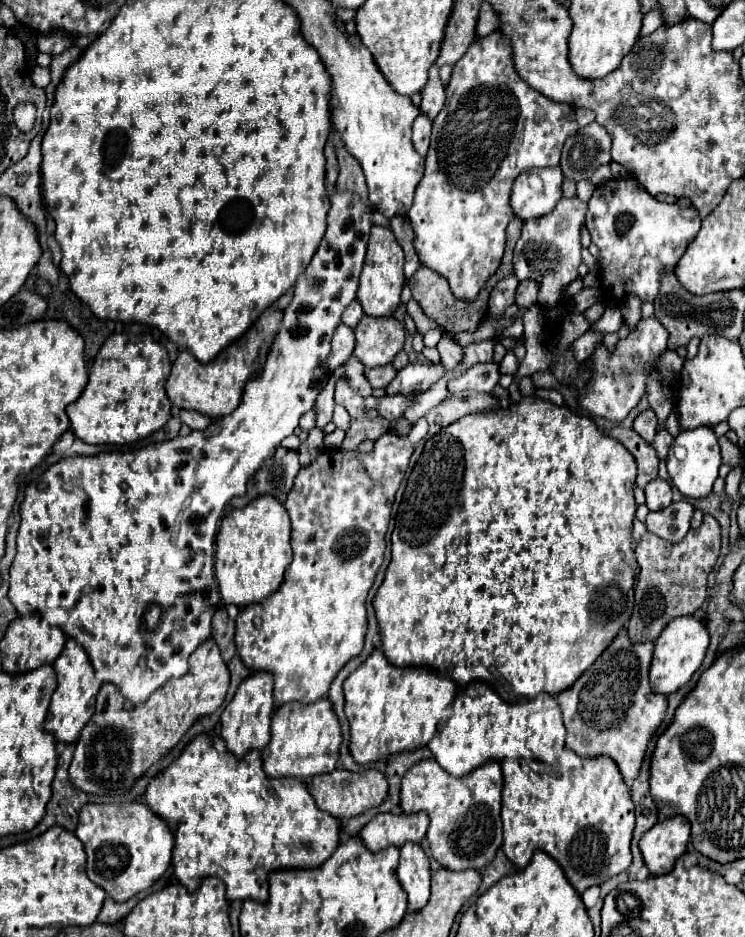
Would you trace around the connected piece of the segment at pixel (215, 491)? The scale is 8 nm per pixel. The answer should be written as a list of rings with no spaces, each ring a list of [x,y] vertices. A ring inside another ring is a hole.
[[[334,193],[332,195],[332,207],[328,211],[328,227],[326,227],[326,235],[322,237],[310,265],[306,267],[306,271],[298,277],[296,285],[294,285],[294,299],[292,303],[284,309],[284,321],[282,327],[278,331],[278,337],[272,345],[272,351],[266,359],[264,371],[256,377],[250,379],[244,387],[244,395],[240,405],[230,413],[224,415],[222,419],[214,421],[208,431],[192,431],[186,437],[176,437],[176,439],[168,439],[168,441],[160,441],[160,443],[152,443],[148,447],[142,449],[132,449],[132,451],[106,451],[106,453],[98,453],[98,455],[74,455],[74,457],[64,457],[58,463],[50,465],[42,477],[38,481],[32,481],[26,489],[24,489],[24,501],[20,505],[20,529],[18,529],[18,553],[14,557],[14,563],[10,567],[10,601],[14,603],[16,611],[20,615],[30,615],[30,613],[40,613],[42,619],[42,627],[56,627],[60,629],[60,633],[66,633],[68,637],[80,641],[80,645],[84,645],[90,663],[96,671],[96,677],[104,683],[114,683],[116,687],[120,687],[122,695],[128,697],[132,703],[144,703],[150,693],[154,693],[158,687],[162,687],[170,677],[180,677],[184,673],[188,673],[188,657],[190,653],[208,637],[210,633],[210,619],[220,603],[220,595],[216,589],[216,579],[214,579],[214,539],[216,539],[216,529],[220,527],[218,523],[224,519],[230,501],[236,495],[244,495],[246,493],[246,483],[252,475],[256,475],[256,469],[260,469],[260,465],[264,465],[264,461],[268,461],[268,457],[272,457],[272,453],[276,451],[276,447],[282,443],[284,437],[288,437],[296,427],[298,427],[298,419],[300,415],[304,415],[306,411],[312,409],[314,399],[318,397],[318,393],[322,391],[322,387],[326,385],[328,377],[330,377],[330,367],[328,367],[328,353],[330,353],[330,339],[332,333],[336,329],[336,325],[340,323],[340,317],[346,309],[346,305],[350,305],[356,299],[356,291],[358,291],[358,279],[362,273],[362,265],[364,265],[364,255],[366,255],[366,245],[368,245],[368,235],[370,235],[370,209],[364,207],[364,203],[354,195],[354,193]],[[70,477],[80,477],[80,487],[76,491],[68,491],[64,489],[64,481]],[[150,605],[160,605],[162,607],[162,619],[158,625],[158,631],[148,633],[142,625],[144,613]],[[182,619],[184,627],[176,629],[174,621]]]

